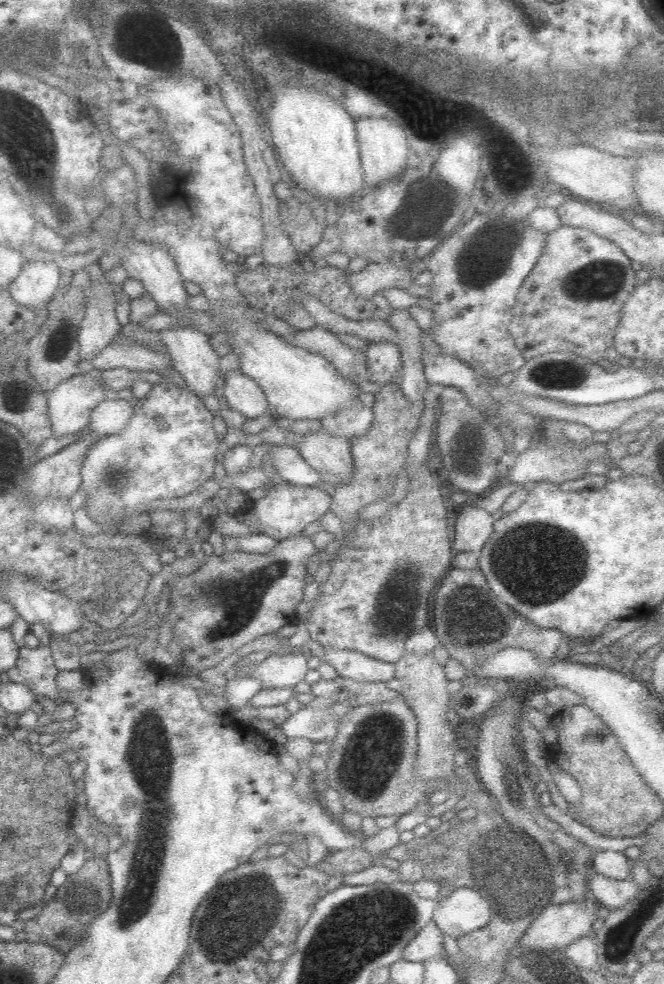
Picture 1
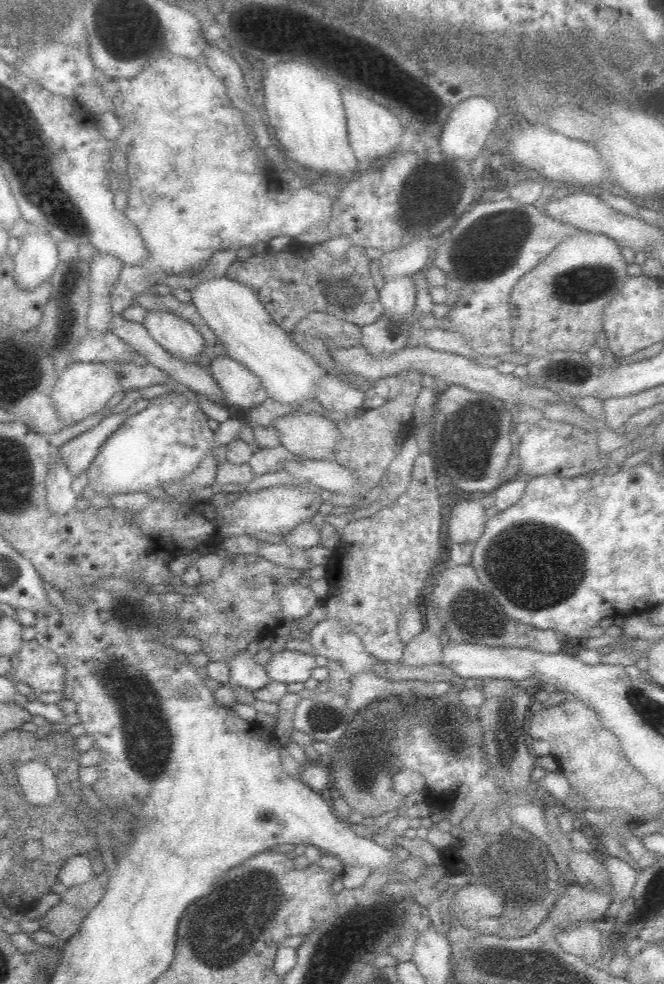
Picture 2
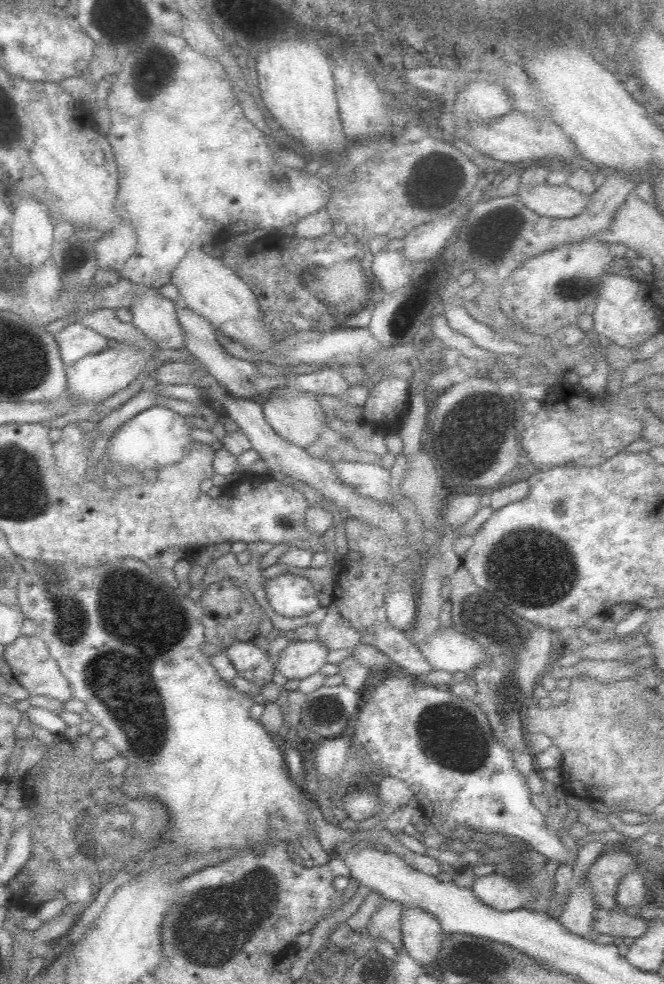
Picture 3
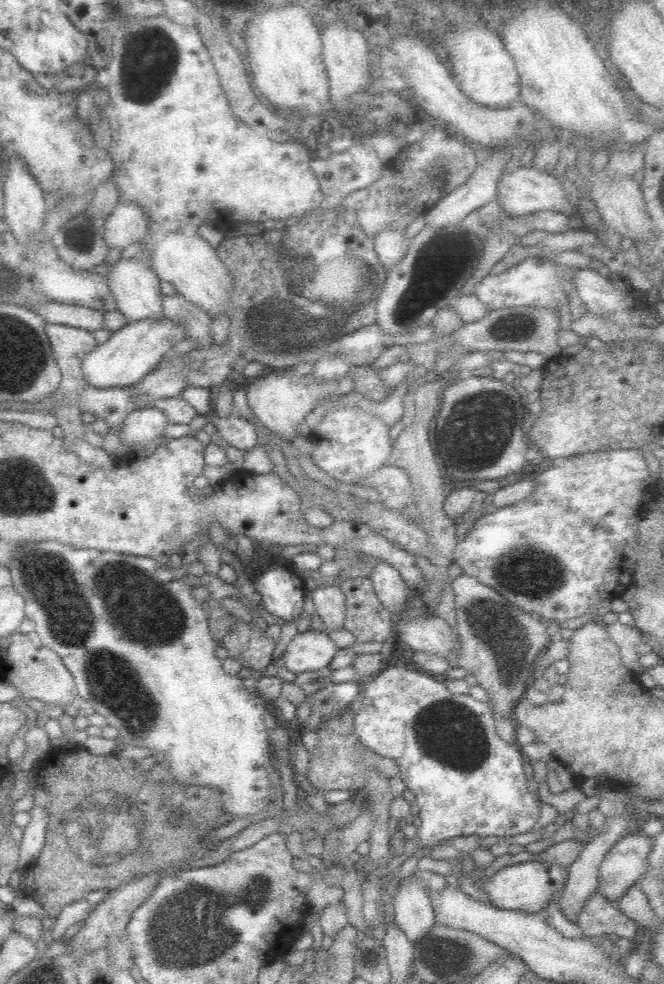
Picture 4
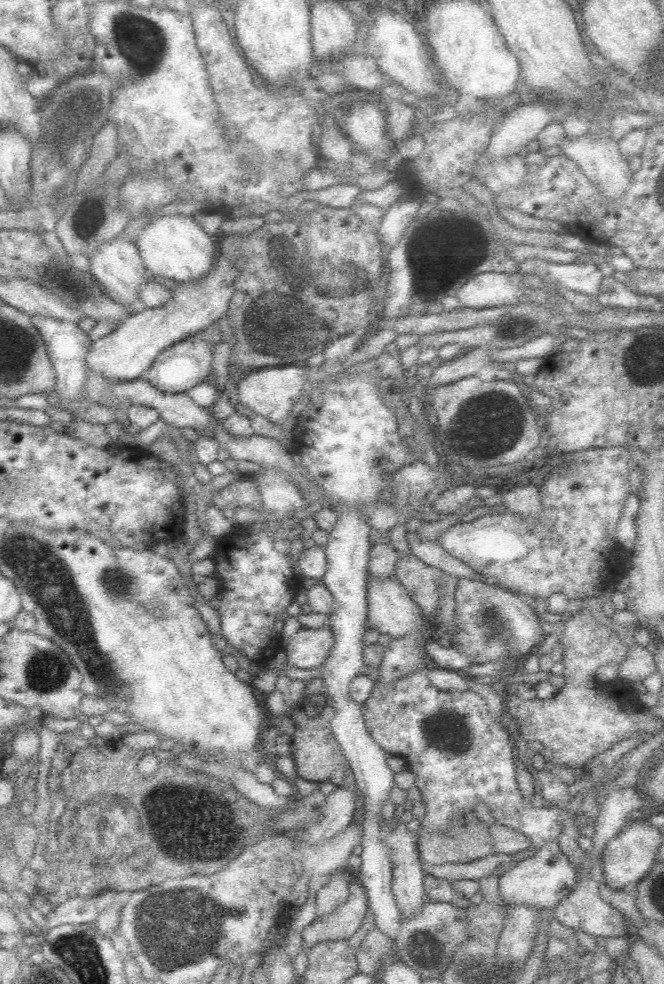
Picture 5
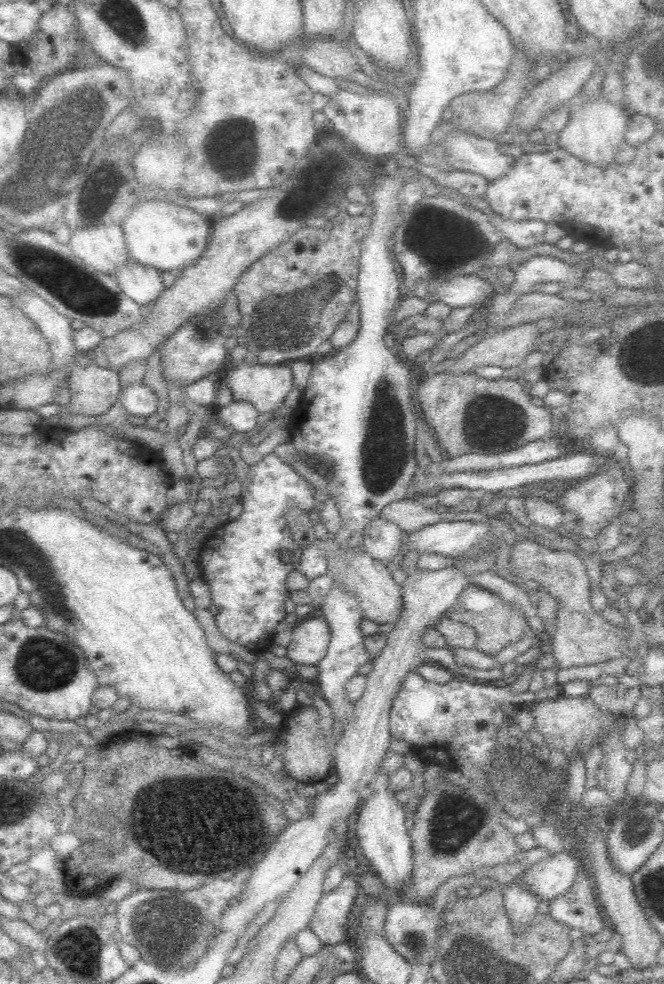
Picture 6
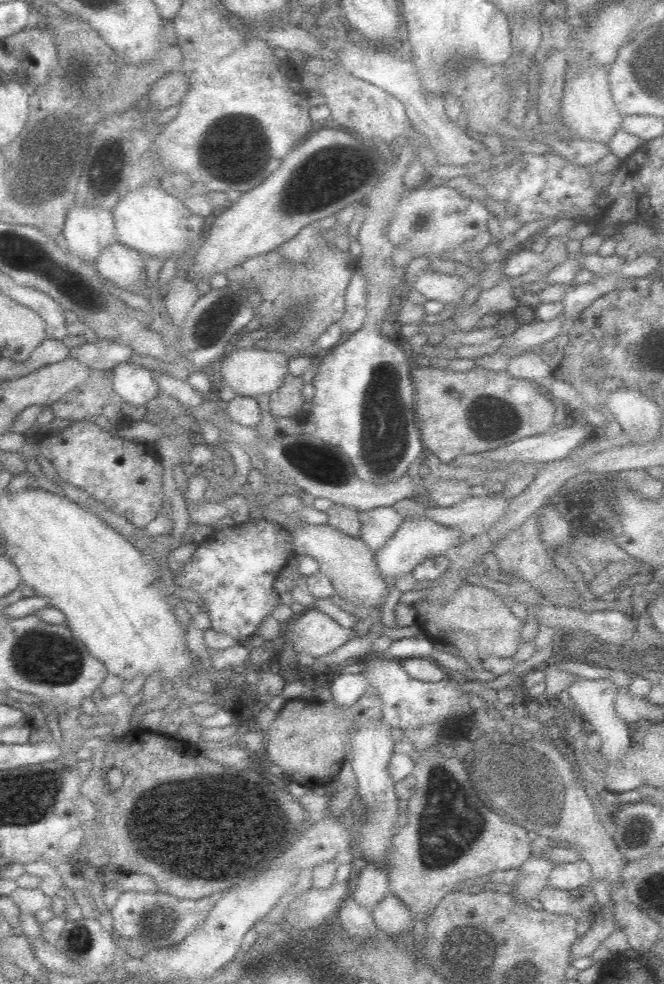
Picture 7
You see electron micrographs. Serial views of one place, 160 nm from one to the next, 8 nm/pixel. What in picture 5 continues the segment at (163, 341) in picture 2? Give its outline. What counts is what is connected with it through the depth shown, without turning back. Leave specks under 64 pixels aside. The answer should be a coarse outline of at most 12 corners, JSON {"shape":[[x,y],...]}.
{"shape":[[122,238],[86,255],[113,300],[132,309],[152,279],[134,242]]}

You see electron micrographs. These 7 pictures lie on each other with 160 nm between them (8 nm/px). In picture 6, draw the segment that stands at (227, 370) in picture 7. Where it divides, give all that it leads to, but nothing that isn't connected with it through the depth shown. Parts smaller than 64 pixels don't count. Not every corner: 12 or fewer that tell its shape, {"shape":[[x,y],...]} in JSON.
{"shape":[[244,361],[224,372],[233,400],[259,414],[294,387],[288,364]]}

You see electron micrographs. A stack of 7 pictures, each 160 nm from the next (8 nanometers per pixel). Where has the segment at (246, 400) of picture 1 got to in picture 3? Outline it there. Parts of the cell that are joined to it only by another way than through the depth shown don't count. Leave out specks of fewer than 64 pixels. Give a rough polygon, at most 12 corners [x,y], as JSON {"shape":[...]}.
{"shape":[[177,306],[184,347],[233,397],[282,388],[228,354],[206,318]]}

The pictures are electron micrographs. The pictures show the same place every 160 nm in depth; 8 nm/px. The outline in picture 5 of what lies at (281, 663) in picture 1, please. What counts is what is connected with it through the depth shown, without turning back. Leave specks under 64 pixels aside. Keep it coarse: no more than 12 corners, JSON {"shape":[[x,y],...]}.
{"shape":[[328,625],[302,627],[286,644],[287,664],[321,668],[334,646]]}

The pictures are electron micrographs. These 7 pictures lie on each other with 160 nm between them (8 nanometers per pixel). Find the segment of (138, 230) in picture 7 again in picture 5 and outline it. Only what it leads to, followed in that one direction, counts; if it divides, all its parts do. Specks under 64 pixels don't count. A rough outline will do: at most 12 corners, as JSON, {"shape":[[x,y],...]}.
{"shape":[[182,214],[148,222],[136,244],[152,278],[205,278],[220,256]]}

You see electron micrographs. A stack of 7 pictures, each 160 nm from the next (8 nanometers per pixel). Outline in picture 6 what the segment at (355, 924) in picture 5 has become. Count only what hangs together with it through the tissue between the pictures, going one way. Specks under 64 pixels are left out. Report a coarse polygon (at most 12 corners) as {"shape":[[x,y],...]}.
{"shape":[[346,874],[321,894],[308,927],[323,945],[346,936],[358,884]]}

